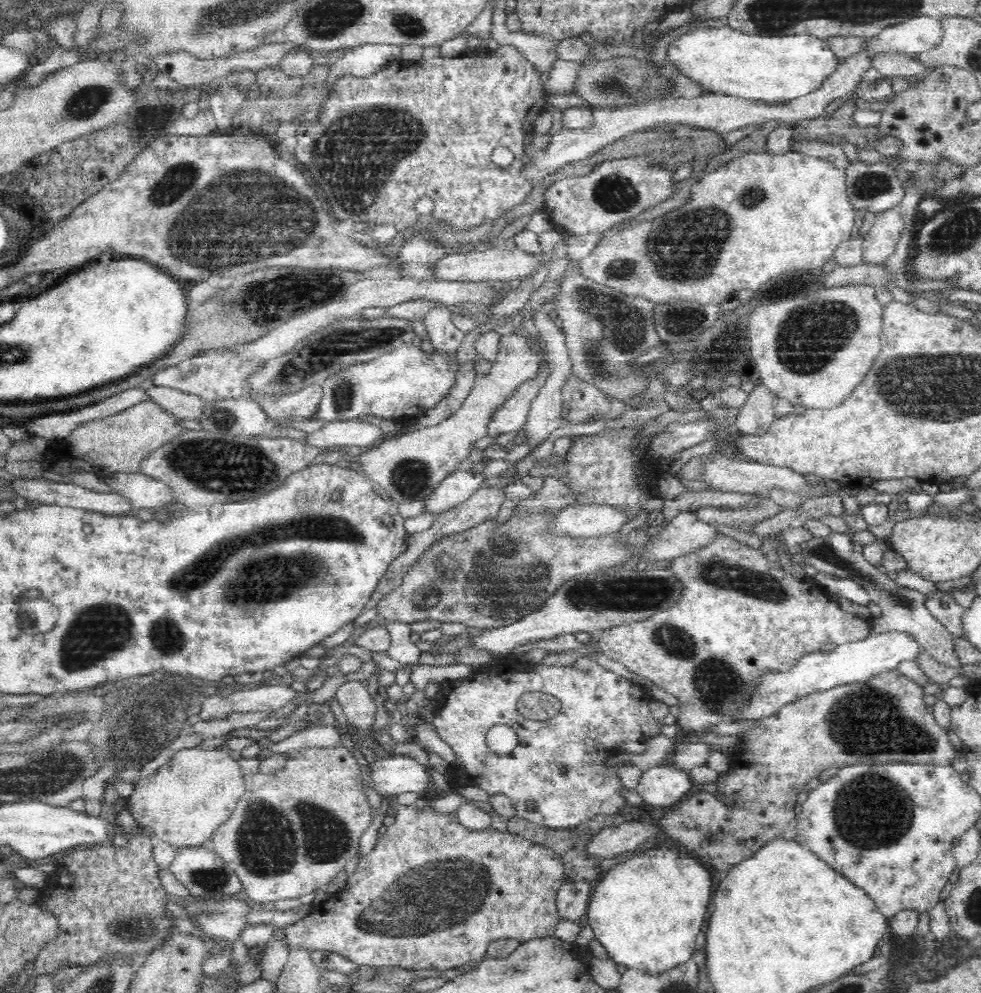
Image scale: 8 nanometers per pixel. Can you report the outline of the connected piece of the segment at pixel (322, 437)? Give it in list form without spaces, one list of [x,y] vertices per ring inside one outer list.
[[[358,419],[327,422],[317,432],[307,435],[306,444],[319,448],[335,446],[366,446],[366,450],[384,439],[380,428]]]

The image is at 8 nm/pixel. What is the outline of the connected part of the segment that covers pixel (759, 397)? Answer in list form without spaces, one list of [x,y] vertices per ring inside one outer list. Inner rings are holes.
[[[755,387],[739,410],[734,425],[743,437],[764,436],[774,420],[775,397],[768,389]]]

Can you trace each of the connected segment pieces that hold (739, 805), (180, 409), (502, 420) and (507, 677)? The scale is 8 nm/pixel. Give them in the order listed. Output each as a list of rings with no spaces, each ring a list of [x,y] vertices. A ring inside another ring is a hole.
[[[897,668],[883,670],[866,681],[807,694],[774,714],[756,719],[754,726],[742,736],[744,752],[748,754],[746,766],[734,766],[734,772],[720,774],[714,782],[716,790],[713,793],[696,789],[691,791],[684,800],[664,813],[660,820],[661,830],[681,842],[712,871],[728,872],[772,838],[797,838],[797,814],[794,808],[798,804],[798,794],[810,780],[818,778],[828,768],[892,763],[948,765],[956,752],[947,732],[938,726],[932,714],[926,712],[928,705],[924,702],[924,687]]]
[[[152,387],[147,390],[151,401],[172,418],[196,419],[202,411],[204,399],[195,394],[168,387]]]
[[[543,363],[538,368],[538,374],[534,378],[524,382],[515,396],[508,398],[499,412],[495,414],[488,427],[488,436],[492,438],[500,434],[519,431],[525,428],[527,414],[530,410],[532,401],[538,396],[539,390],[546,384],[547,378],[551,373],[551,368],[547,363]]]
[[[582,656],[575,660],[572,666],[564,666],[556,664],[554,666],[542,667],[539,669],[532,669],[531,671],[508,671],[502,670],[502,668],[492,668],[492,672],[477,671],[473,672],[470,678],[456,680],[455,682],[447,682],[442,685],[437,694],[433,697],[433,702],[435,705],[432,730],[436,733],[436,737],[440,737],[440,741],[444,744],[452,747],[458,758],[463,760],[463,765],[460,768],[452,768],[450,770],[450,775],[452,776],[452,784],[455,784],[458,790],[461,787],[466,787],[469,785],[477,785],[483,788],[486,794],[496,794],[496,792],[501,792],[505,794],[512,800],[516,816],[530,821],[533,824],[541,825],[544,827],[549,827],[552,829],[566,829],[569,827],[574,827],[580,825],[582,822],[588,821],[592,816],[600,815],[610,815],[615,814],[618,809],[625,805],[624,799],[620,797],[618,793],[618,788],[620,788],[620,779],[614,777],[614,767],[610,768],[606,766],[606,761],[614,756],[618,752],[624,752],[622,749],[617,747],[618,743],[622,743],[626,740],[638,740],[642,741],[645,738],[658,735],[659,733],[659,722],[650,715],[648,711],[648,704],[652,699],[652,695],[648,691],[641,687],[640,685],[635,685],[630,681],[620,678],[617,674],[612,671],[598,665],[596,659],[591,656]],[[528,692],[544,692],[544,694],[552,694],[556,696],[560,702],[562,702],[562,712],[558,714],[556,718],[551,718],[550,720],[545,720],[544,722],[534,723],[533,720],[526,718],[524,715],[518,712],[518,700],[528,694]],[[494,726],[506,726],[510,727],[516,735],[518,735],[518,746],[507,755],[497,755],[494,751],[490,750],[487,745],[486,739],[488,731]]]

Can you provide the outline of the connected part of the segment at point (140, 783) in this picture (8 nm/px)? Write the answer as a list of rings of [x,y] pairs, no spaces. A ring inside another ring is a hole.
[[[198,746],[185,748],[175,752],[171,760],[160,766],[154,774],[138,779],[133,784],[132,794],[125,801],[140,833],[150,837],[155,844],[170,844],[175,852],[182,849],[205,848],[207,842],[216,834],[216,830],[232,816],[236,803],[245,793],[244,777],[238,761],[232,759],[227,750]]]

